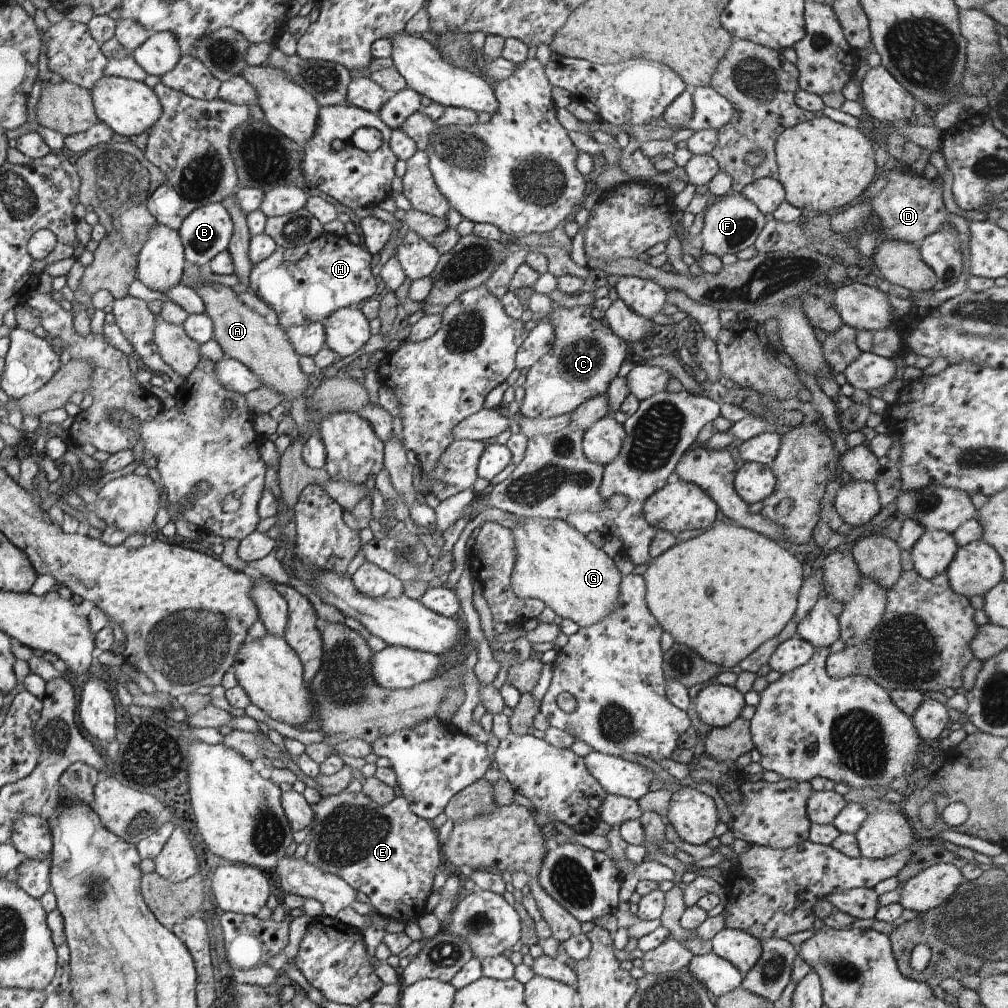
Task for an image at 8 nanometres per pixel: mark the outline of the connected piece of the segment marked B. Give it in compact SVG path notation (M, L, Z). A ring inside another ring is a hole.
M220 201L201 206L190 214L178 230L184 242L187 264L205 266L230 248L231 238L234 234L234 222L227 207Z

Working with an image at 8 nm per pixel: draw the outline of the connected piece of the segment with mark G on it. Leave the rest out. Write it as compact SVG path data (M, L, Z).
M522 517L511 529L515 540L515 565L511 587L521 599L538 599L558 616L569 618L580 627L602 620L619 603L622 575L613 558L590 543L566 519Z

